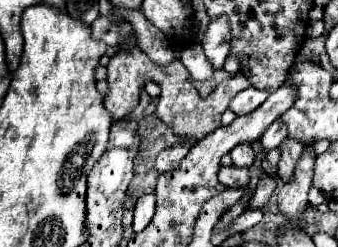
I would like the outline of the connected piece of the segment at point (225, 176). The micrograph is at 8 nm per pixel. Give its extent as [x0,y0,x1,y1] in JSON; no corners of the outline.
[219,166,249,190]

